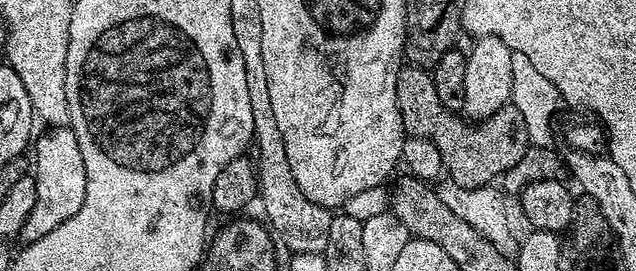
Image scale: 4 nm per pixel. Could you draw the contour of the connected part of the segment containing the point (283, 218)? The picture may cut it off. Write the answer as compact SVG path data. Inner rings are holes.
M233 16L233 36L237 36L237 48L241 48L241 60L245 60L245 80L249 84L249 104L253 104L253 161L259 175L259 193L267 211L268 225L274 235L284 242L292 255L320 254L328 246L329 227L333 214L328 207L313 204L293 177L289 168L289 156L285 153L285 140L277 132L273 112L269 104L269 84L265 76L265 64L261 60L261 16Z

